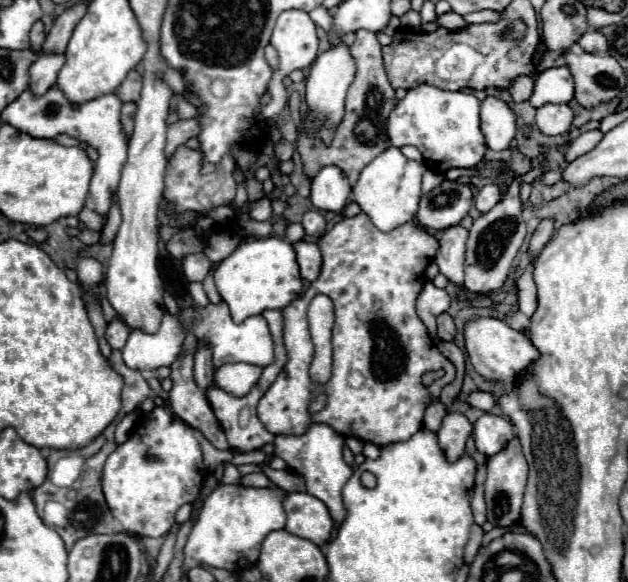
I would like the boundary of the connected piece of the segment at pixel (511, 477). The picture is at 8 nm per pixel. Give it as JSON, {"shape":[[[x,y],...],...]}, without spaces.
{"shape":[[[518,438],[510,440],[510,444],[502,452],[492,456],[486,468],[488,468],[488,476],[484,482],[484,496],[486,496],[486,506],[488,506],[488,522],[492,526],[514,526],[520,520],[522,494],[524,494],[526,478],[528,478],[528,464],[522,456]]]}

